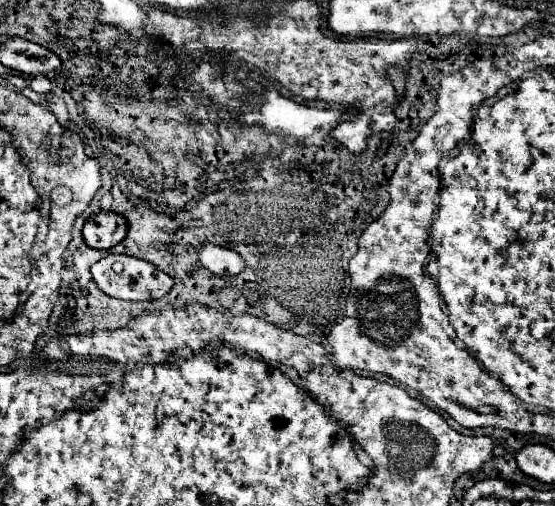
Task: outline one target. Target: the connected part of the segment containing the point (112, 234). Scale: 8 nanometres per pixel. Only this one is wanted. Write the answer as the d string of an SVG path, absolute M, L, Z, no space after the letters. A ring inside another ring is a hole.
M100 212L86 220L84 224L84 240L88 246L98 250L108 250L124 240L128 232L126 218L114 212Z

